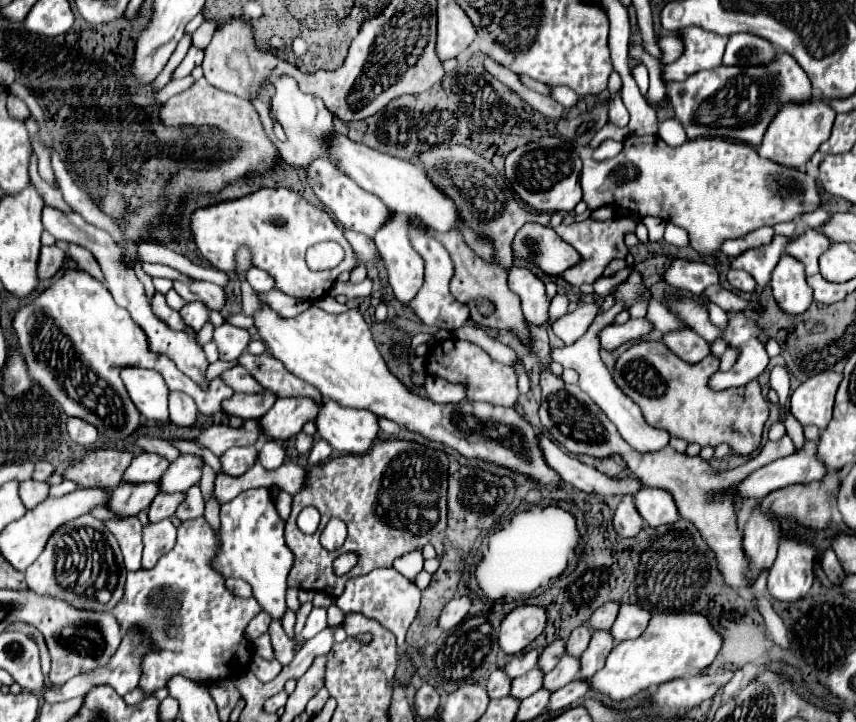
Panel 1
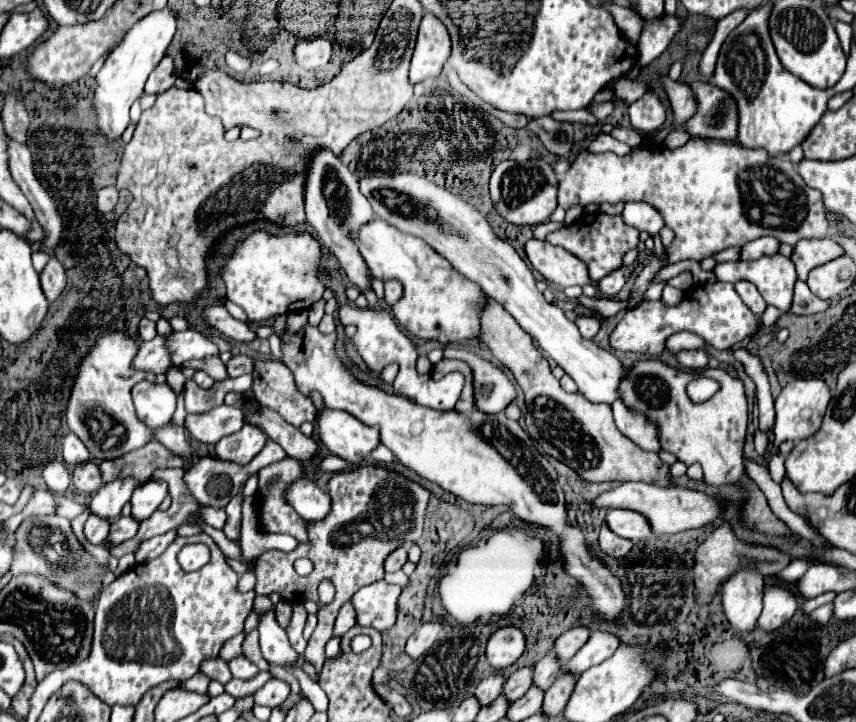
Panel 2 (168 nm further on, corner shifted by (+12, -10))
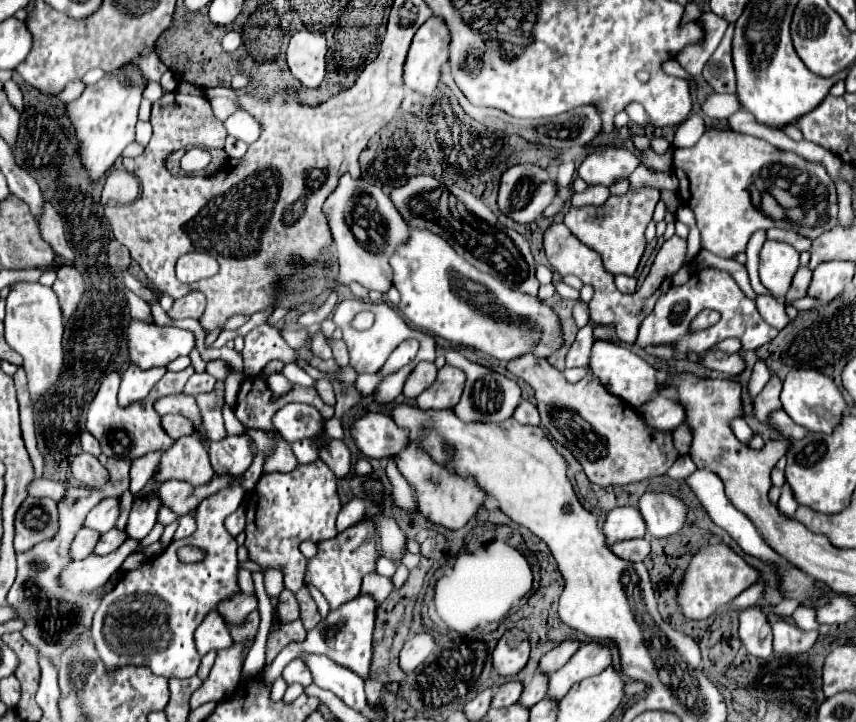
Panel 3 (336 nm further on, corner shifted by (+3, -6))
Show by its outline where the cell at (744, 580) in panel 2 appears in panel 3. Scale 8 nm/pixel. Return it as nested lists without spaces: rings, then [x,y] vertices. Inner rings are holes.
[[[748,607],[740,611],[740,641],[758,659],[772,655],[772,629],[762,609]]]

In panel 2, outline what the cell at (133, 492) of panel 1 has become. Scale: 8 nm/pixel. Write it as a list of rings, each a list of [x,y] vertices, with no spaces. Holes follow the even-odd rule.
[[[89,515],[87,523],[85,523],[85,535],[91,543],[99,545],[111,531],[111,519],[99,519],[99,515]]]

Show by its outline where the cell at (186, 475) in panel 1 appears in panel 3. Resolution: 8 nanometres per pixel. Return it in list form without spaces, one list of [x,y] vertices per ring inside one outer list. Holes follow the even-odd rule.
[[[148,495],[148,497],[140,497],[134,501],[134,507],[130,511],[128,517],[128,525],[126,525],[126,535],[130,539],[144,539],[152,527],[156,525],[156,515],[158,515],[160,503],[156,495]]]

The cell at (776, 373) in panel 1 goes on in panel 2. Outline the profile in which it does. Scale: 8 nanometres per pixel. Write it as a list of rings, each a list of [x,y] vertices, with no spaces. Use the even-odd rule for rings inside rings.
[[[775,449],[773,451],[773,457],[771,457],[771,461],[769,461],[769,473],[771,473],[771,479],[775,481],[775,483],[781,483],[781,479],[783,479],[783,475],[785,475],[785,459],[783,459],[783,455]]]

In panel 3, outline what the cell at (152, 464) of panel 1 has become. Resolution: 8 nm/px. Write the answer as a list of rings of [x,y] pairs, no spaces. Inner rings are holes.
[[[108,497],[104,501],[100,501],[88,515],[84,521],[84,527],[98,531],[98,533],[106,533],[114,527],[118,519],[118,499],[116,497]]]

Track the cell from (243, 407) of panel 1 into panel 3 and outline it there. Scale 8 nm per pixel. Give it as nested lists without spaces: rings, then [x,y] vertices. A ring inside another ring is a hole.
[[[164,415],[162,417],[162,427],[172,439],[178,439],[182,435],[192,435],[194,433],[194,425],[182,415]]]

